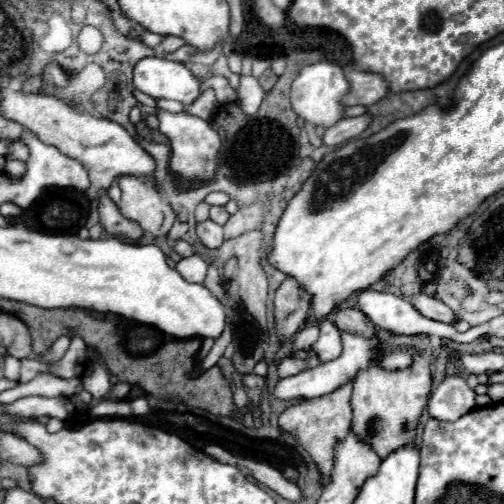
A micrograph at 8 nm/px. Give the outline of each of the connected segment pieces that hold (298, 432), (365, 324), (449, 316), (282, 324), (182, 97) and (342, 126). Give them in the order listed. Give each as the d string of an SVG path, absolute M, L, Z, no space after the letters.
M352 381L344 385L344 389L336 389L336 393L328 393L328 397L318 397L316 401L300 401L298 405L286 409L280 417L280 429L290 433L302 447L308 449L312 459L318 463L322 471L322 485L328 485L330 471L334 465L334 443L342 439L352 421L352 409L350 409L350 393L352 393Z
M352 307L336 309L334 311L334 325L342 331L360 333L364 337L374 337L374 333L376 333L376 327L370 321L366 321L364 313L360 313L360 309L352 309Z
M414 293L408 301L428 319L436 319L436 321L444 321L444 323L456 321L452 309L448 305L444 305L442 301L438 301L436 297L428 297L426 293Z
M286 277L276 291L274 307L276 331L282 339L290 339L298 333L308 315L310 293L294 277Z
M146 57L134 67L134 87L156 99L176 99L190 105L200 95L200 81L184 63Z
M366 115L354 117L354 119L340 119L336 125L326 129L326 133L322 137L322 145L326 145L326 147L344 145L348 139L354 139L356 135L360 135L368 123L370 123L370 119Z

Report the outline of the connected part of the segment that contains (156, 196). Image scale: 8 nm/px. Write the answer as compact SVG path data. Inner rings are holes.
M120 177L116 183L122 189L122 199L118 203L120 213L136 221L142 231L152 237L166 237L174 223L174 211L158 189L154 185L144 185L138 177Z

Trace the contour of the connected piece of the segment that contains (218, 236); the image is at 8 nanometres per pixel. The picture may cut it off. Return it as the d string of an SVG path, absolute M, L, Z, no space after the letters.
M206 219L202 223L196 223L196 233L198 233L198 239L208 247L208 249L218 249L222 243L224 243L224 237L222 237L222 227L216 225L214 221Z

